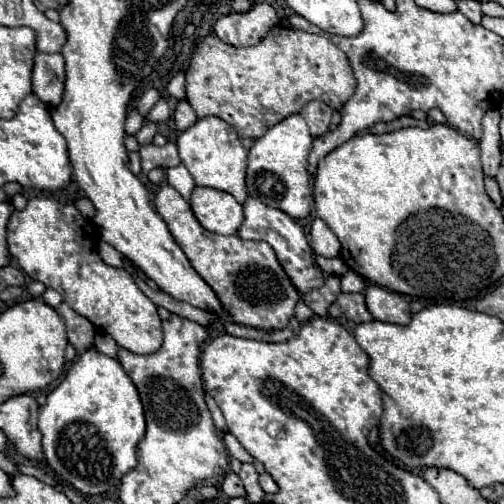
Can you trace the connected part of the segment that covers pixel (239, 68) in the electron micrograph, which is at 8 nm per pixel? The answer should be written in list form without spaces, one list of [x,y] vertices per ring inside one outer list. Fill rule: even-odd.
[[[274,26],[266,38],[248,48],[236,48],[208,34],[196,48],[186,70],[186,100],[198,114],[226,120],[238,134],[260,138],[268,128],[300,112],[310,100],[322,100],[340,110],[354,94],[356,80],[346,54],[328,38],[304,30]]]

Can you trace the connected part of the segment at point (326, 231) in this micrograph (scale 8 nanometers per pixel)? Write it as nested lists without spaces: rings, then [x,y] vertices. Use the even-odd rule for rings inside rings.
[[[316,218],[312,222],[310,236],[312,236],[312,250],[316,254],[326,256],[326,258],[336,258],[340,254],[338,238],[332,234],[332,230],[320,218]]]

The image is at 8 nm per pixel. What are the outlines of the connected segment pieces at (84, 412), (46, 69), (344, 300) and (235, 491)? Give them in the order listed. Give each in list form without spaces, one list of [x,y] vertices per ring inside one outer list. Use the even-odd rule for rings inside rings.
[[[88,348],[74,360],[64,380],[48,394],[48,402],[40,408],[38,428],[42,432],[46,462],[56,472],[56,476],[70,482],[84,494],[102,494],[108,488],[120,484],[120,478],[136,468],[136,444],[144,436],[146,420],[138,390],[124,372],[122,364],[116,358],[98,352],[96,348]]]
[[[36,52],[32,70],[32,90],[50,108],[58,106],[64,94],[66,64],[62,54]]]
[[[340,294],[336,302],[348,320],[352,320],[356,324],[372,320],[372,314],[368,312],[368,308],[364,304],[364,294]]]
[[[228,472],[228,474],[224,476],[222,490],[224,490],[224,494],[226,494],[226,496],[230,496],[230,498],[232,498],[232,496],[242,496],[242,494],[244,494],[244,486],[242,486],[242,482],[240,482],[238,474]]]

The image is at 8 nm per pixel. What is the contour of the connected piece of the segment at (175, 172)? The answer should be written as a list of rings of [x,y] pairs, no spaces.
[[[180,162],[176,168],[168,168],[168,184],[174,186],[186,200],[190,200],[192,188],[194,188],[194,178],[186,170],[186,166]]]

